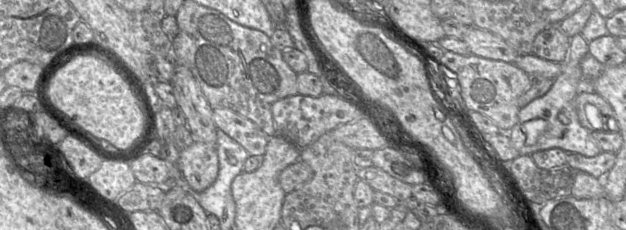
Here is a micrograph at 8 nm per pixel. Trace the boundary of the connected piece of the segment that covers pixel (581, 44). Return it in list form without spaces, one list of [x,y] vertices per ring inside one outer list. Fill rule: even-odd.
[[[581,34],[571,37],[567,57],[561,63],[562,71],[554,79],[550,90],[519,110],[517,123],[507,132],[513,148],[519,155],[531,155],[550,148],[560,148],[567,153],[578,153],[585,157],[594,157],[602,152],[591,138],[590,131],[580,124],[575,109],[575,98],[583,89],[580,63],[587,53],[588,42],[584,37]]]

